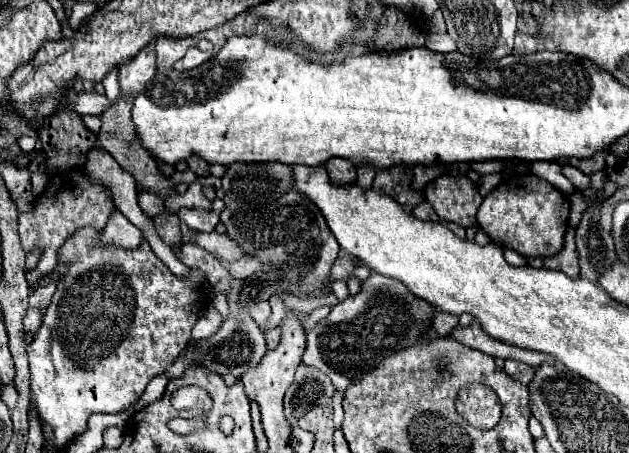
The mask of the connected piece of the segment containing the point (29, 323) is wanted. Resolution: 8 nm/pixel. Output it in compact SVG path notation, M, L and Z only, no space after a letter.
M29 308L23 318L23 326L27 332L37 332L41 326L41 320L43 320L43 312L37 308Z

